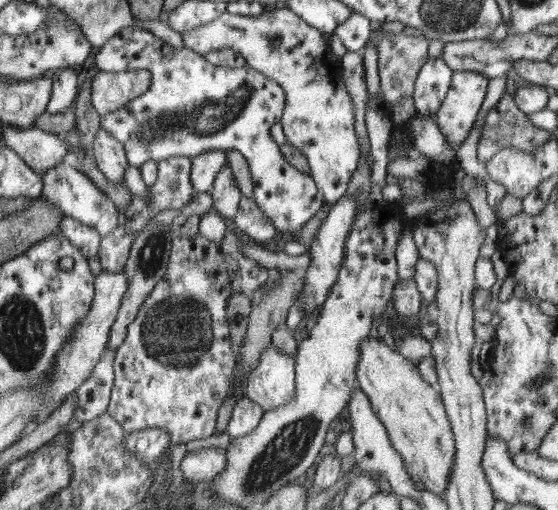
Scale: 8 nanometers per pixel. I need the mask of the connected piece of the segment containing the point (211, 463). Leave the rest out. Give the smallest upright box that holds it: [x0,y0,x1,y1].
[180,447,226,485]

